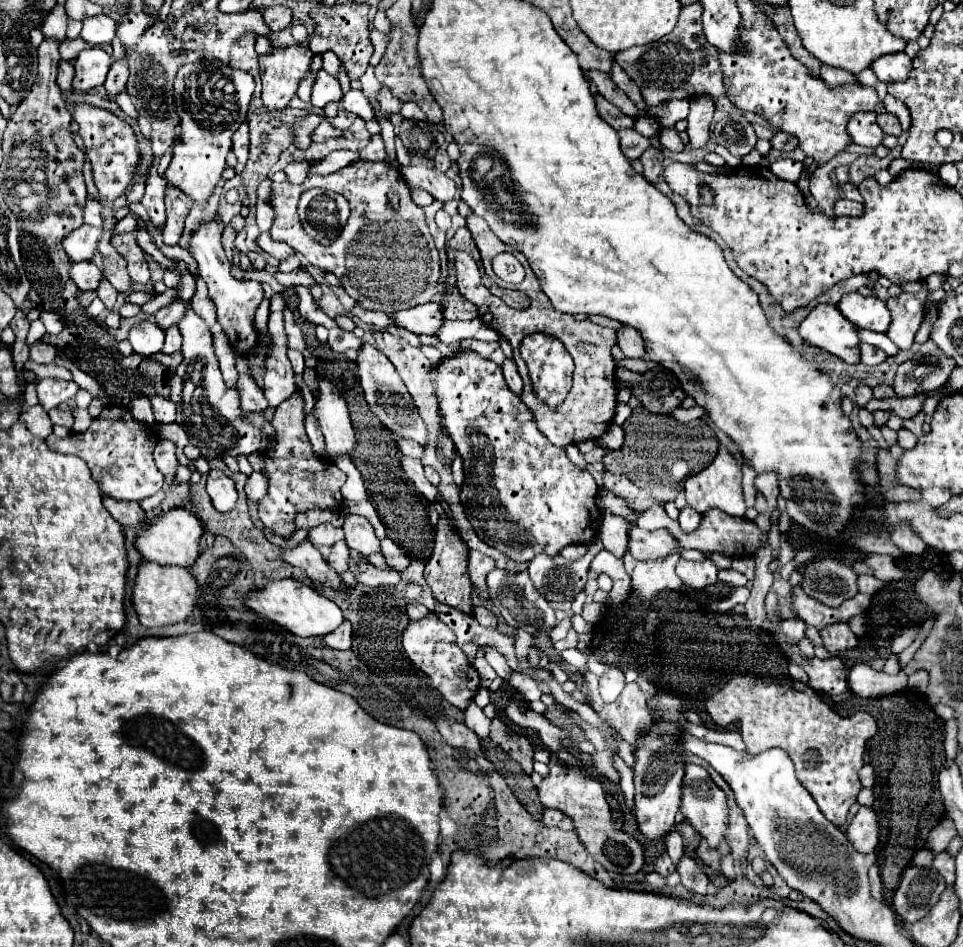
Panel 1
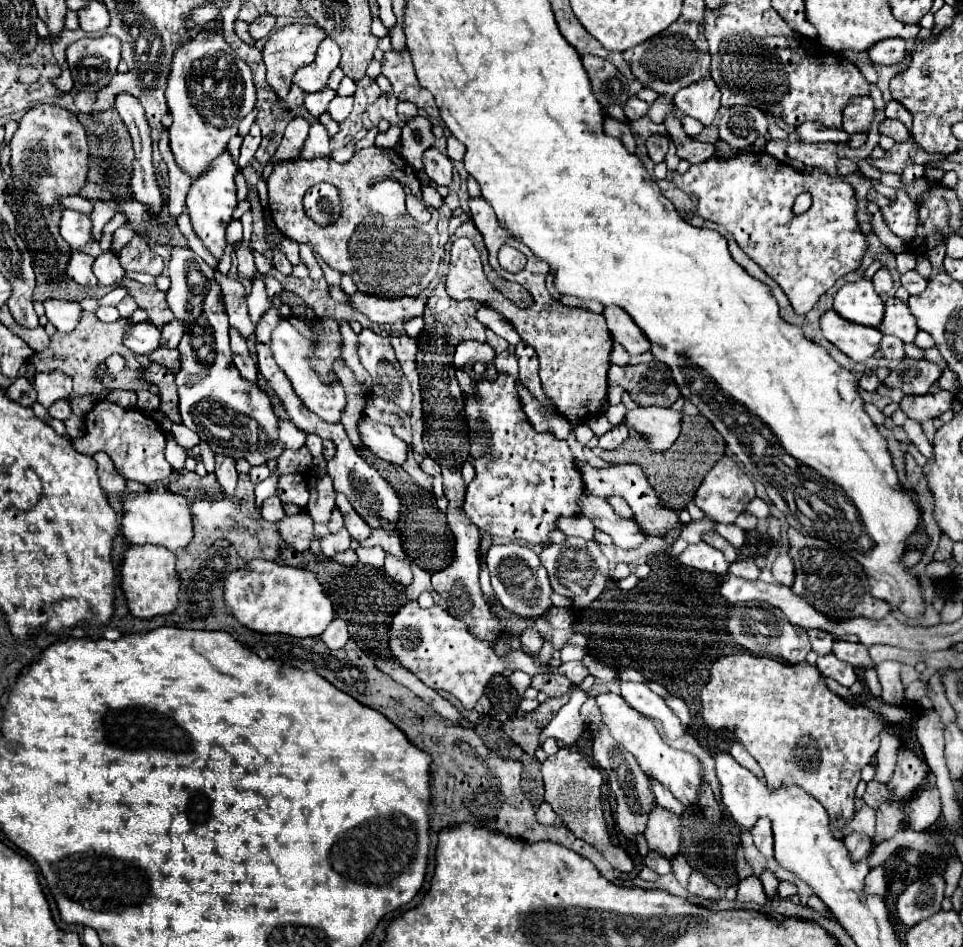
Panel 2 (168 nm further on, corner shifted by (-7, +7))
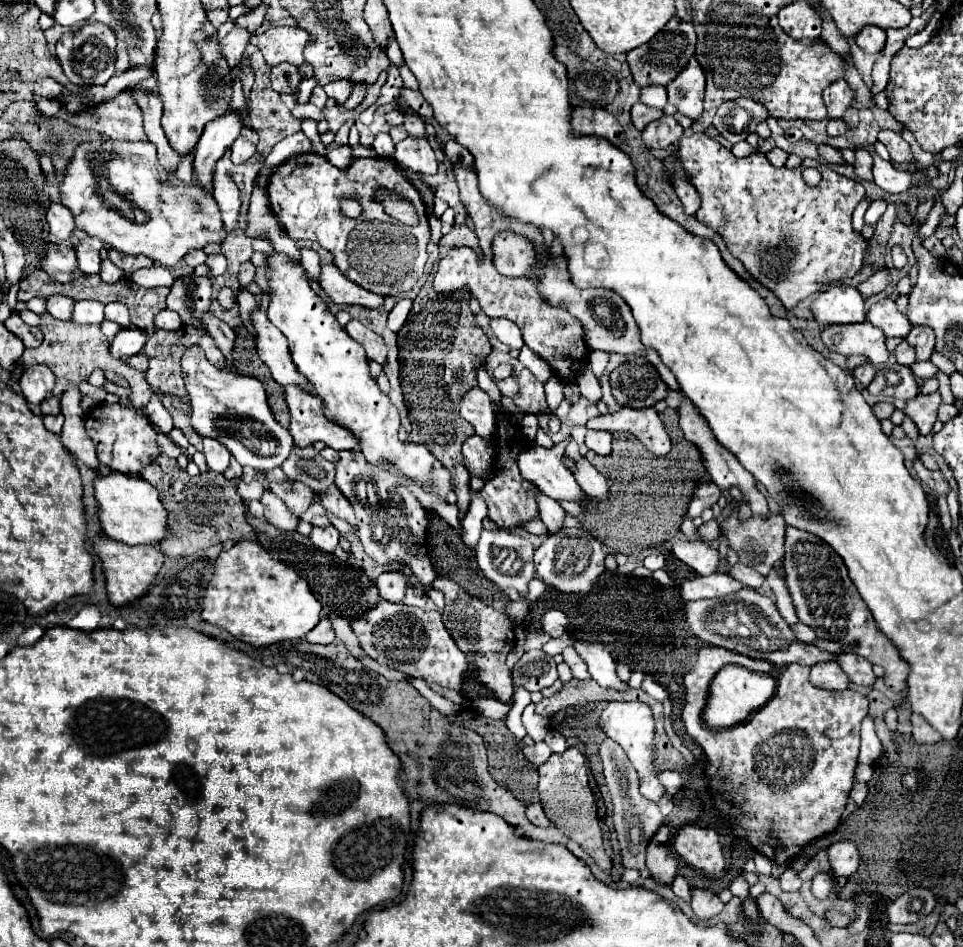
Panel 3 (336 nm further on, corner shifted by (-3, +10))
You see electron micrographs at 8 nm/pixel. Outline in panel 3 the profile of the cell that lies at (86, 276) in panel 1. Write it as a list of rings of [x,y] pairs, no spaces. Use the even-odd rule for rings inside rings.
[[[50,244],[46,262],[42,262],[42,270],[46,270],[54,280],[58,282],[70,282],[72,272],[78,270],[78,258],[74,248],[68,248],[66,244]]]

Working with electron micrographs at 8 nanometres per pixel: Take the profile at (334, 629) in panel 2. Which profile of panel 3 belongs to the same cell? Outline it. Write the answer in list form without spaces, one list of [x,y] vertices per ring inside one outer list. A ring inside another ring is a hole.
[[[322,618],[308,634],[306,634],[306,640],[308,642],[314,642],[314,644],[330,644],[334,642],[336,638],[336,632],[332,628],[332,622],[330,618]]]

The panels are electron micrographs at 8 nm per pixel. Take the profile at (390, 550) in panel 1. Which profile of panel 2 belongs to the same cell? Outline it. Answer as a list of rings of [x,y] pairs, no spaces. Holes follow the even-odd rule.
[[[386,555],[386,563],[384,563],[384,571],[386,575],[390,575],[394,581],[398,581],[400,585],[408,587],[412,583],[412,569],[408,563],[392,557],[392,555]]]

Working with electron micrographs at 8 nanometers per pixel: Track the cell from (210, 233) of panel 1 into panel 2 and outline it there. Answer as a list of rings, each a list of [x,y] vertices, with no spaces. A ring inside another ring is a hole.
[[[224,151],[218,159],[214,159],[214,163],[210,165],[210,171],[206,171],[206,175],[200,175],[198,179],[192,181],[190,191],[188,191],[188,199],[186,199],[186,207],[188,207],[194,231],[198,233],[198,237],[204,241],[206,249],[216,259],[220,259],[224,249],[226,249],[224,231],[226,231],[226,225],[230,223],[232,213],[234,213],[236,205],[238,205],[238,201],[236,201],[236,185],[234,185],[236,171],[238,171],[238,165],[230,157],[230,153]]]

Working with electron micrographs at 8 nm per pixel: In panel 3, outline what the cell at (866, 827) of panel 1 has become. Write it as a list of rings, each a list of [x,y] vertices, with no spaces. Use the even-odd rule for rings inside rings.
[[[852,840],[834,842],[828,848],[828,860],[830,860],[832,872],[836,876],[850,876],[860,866],[860,854],[858,854],[858,848],[854,846]]]

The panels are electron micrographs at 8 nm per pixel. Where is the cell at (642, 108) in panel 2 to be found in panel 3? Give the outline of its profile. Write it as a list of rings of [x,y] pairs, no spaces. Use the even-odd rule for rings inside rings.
[[[636,102],[632,106],[632,124],[638,128],[638,130],[644,130],[644,126],[652,120],[658,120],[662,116],[662,110],[656,110],[656,108],[650,108],[642,102]]]

